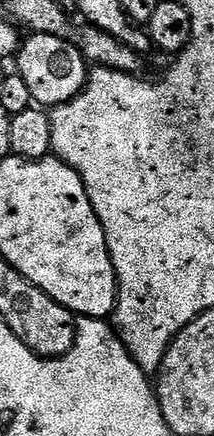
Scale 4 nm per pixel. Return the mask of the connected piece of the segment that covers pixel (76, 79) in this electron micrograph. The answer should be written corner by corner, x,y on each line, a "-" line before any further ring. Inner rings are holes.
27,34
16,52
16,74
28,85
33,102
43,109
53,109
74,99
88,82
86,58
74,44
51,35

